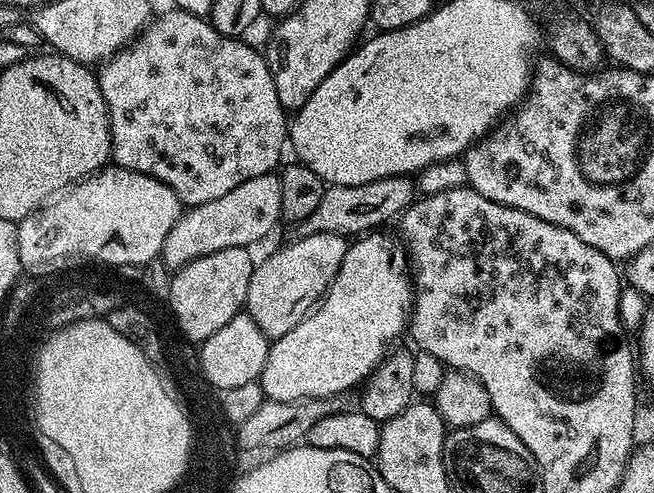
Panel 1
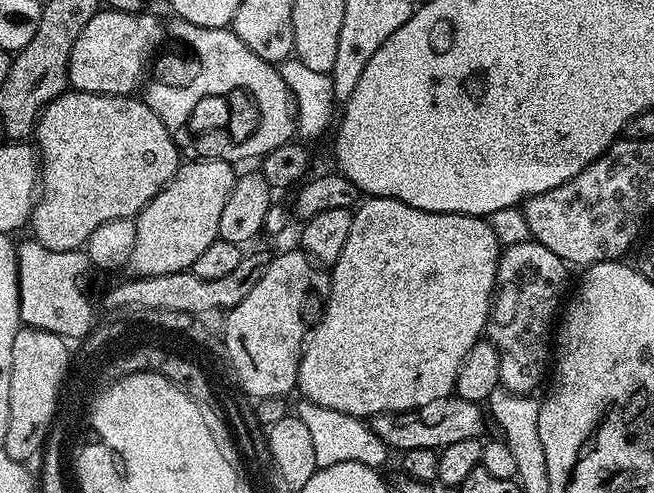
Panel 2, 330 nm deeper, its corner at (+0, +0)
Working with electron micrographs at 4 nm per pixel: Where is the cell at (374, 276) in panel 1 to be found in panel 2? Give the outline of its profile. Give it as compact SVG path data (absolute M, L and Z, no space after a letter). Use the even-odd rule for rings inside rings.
M374 196L365 199L353 211L350 222L350 235L346 237L346 246L338 254L335 264L330 268L330 294L324 306L324 315L316 321L300 354L298 370L298 392L310 402L318 403L327 409L341 411L342 414L359 418L371 418L379 412L415 412L438 398L453 395L458 378L458 370L474 346L485 335L488 326L488 313L492 311L492 298L496 290L496 275L502 245L495 237L489 221L479 216L463 216L453 212L427 212L414 206L406 206L400 200Z

